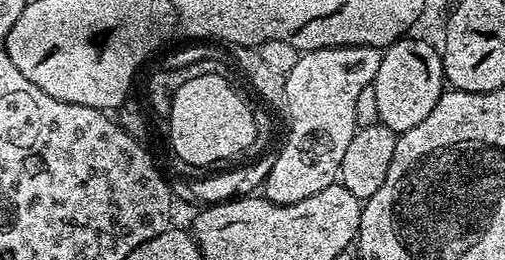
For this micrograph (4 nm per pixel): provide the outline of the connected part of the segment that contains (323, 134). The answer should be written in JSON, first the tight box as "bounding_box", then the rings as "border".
{"bounding_box":[264,46,381,206],"border":[[[329,46],[299,55],[295,67],[286,74],[285,80],[284,111],[290,117],[290,131],[286,134],[282,151],[275,153],[275,164],[264,183],[264,197],[270,202],[281,206],[296,204],[296,200],[308,200],[308,196],[316,196],[316,192],[324,192],[324,188],[339,181],[344,152],[358,129],[356,100],[361,89],[373,85],[381,59],[381,49],[377,46]]]}

